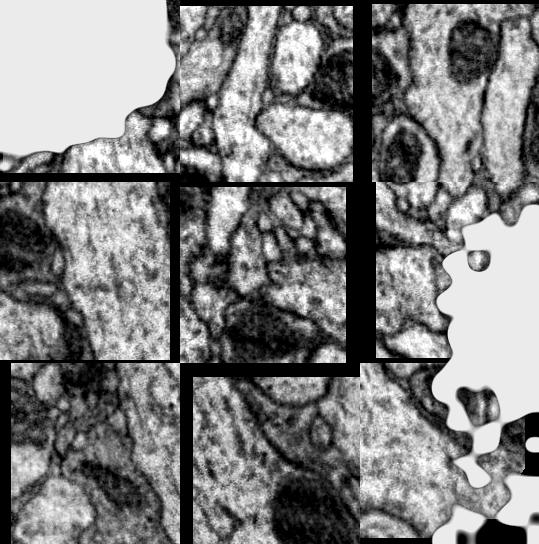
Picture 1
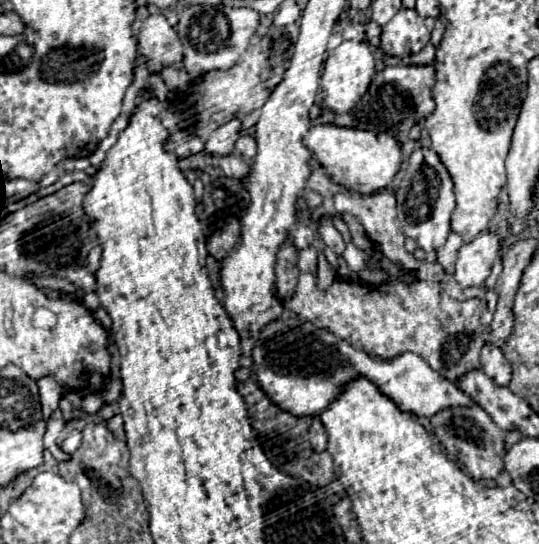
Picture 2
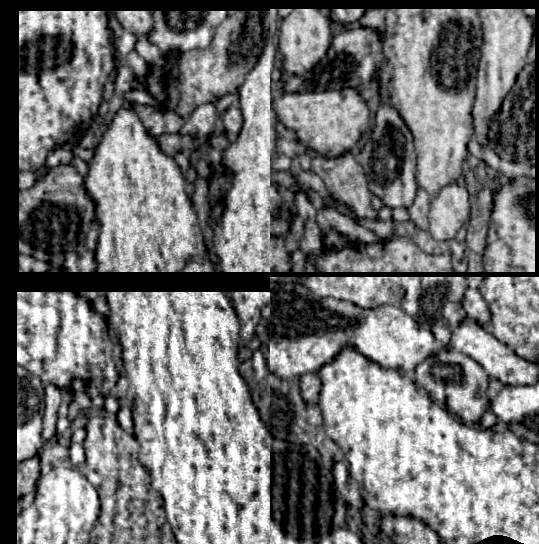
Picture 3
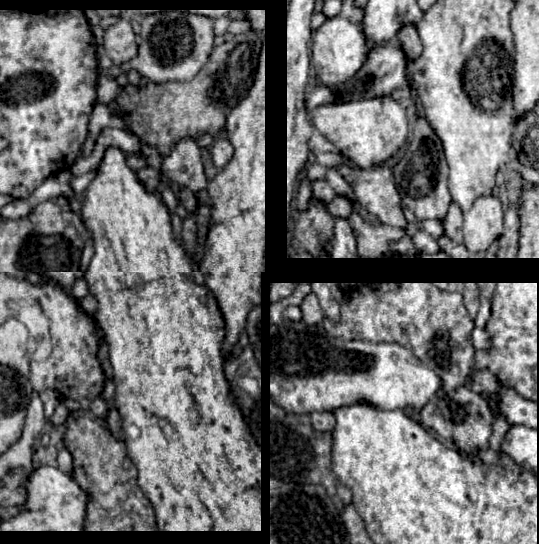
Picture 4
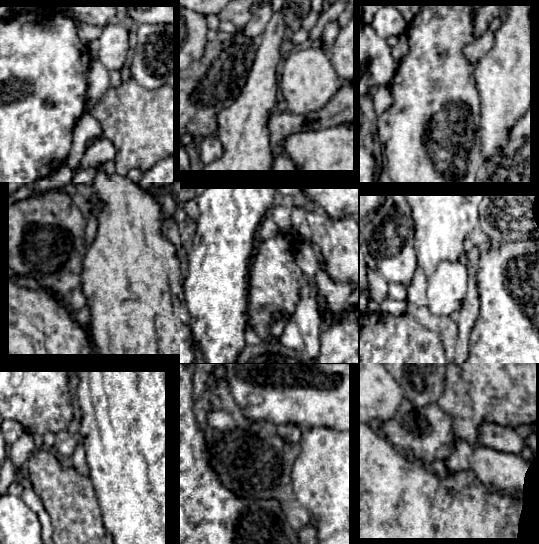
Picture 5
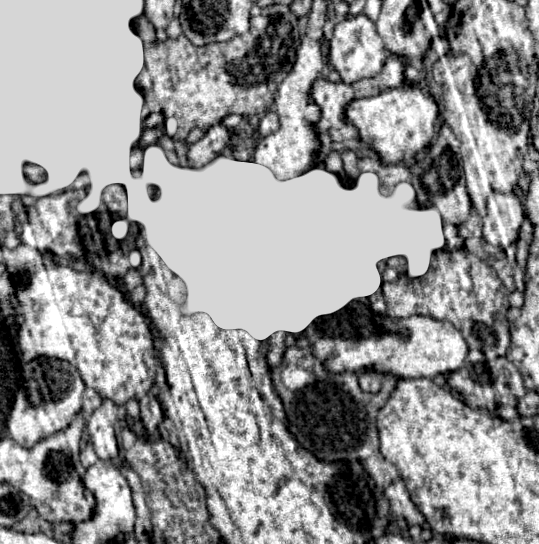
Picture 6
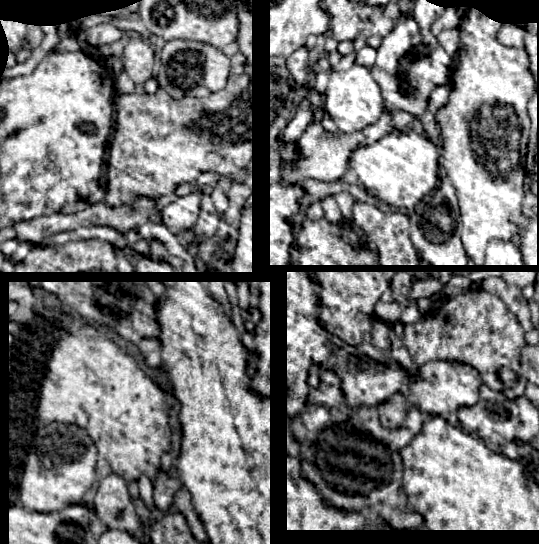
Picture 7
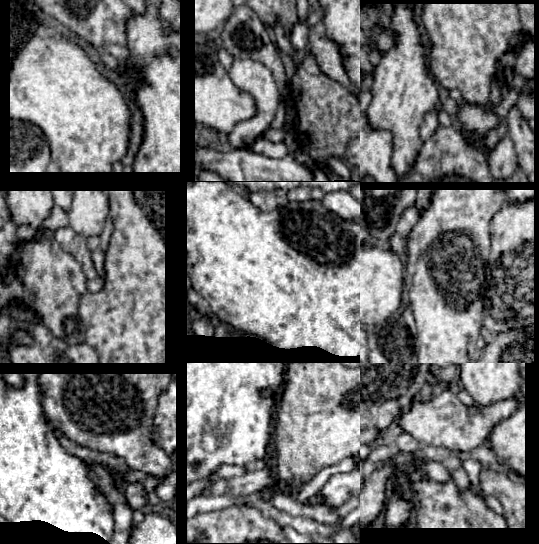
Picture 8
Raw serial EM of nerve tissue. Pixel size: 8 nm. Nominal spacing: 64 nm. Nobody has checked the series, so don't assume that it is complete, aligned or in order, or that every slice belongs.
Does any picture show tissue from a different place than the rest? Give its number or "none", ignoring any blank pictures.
none

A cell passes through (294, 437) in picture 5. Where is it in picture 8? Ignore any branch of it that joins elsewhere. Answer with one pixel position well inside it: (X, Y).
(503, 161)

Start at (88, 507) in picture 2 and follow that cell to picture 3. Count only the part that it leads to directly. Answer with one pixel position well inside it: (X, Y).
(134, 525)

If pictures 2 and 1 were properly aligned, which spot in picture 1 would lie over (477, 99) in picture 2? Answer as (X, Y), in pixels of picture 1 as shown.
(447, 65)

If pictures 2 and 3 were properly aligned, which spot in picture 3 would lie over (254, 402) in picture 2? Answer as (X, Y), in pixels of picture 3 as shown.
(258, 381)

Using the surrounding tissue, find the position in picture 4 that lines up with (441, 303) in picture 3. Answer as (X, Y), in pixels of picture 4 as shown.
(450, 342)

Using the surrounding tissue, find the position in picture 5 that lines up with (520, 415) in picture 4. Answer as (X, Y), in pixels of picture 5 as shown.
(490, 435)

